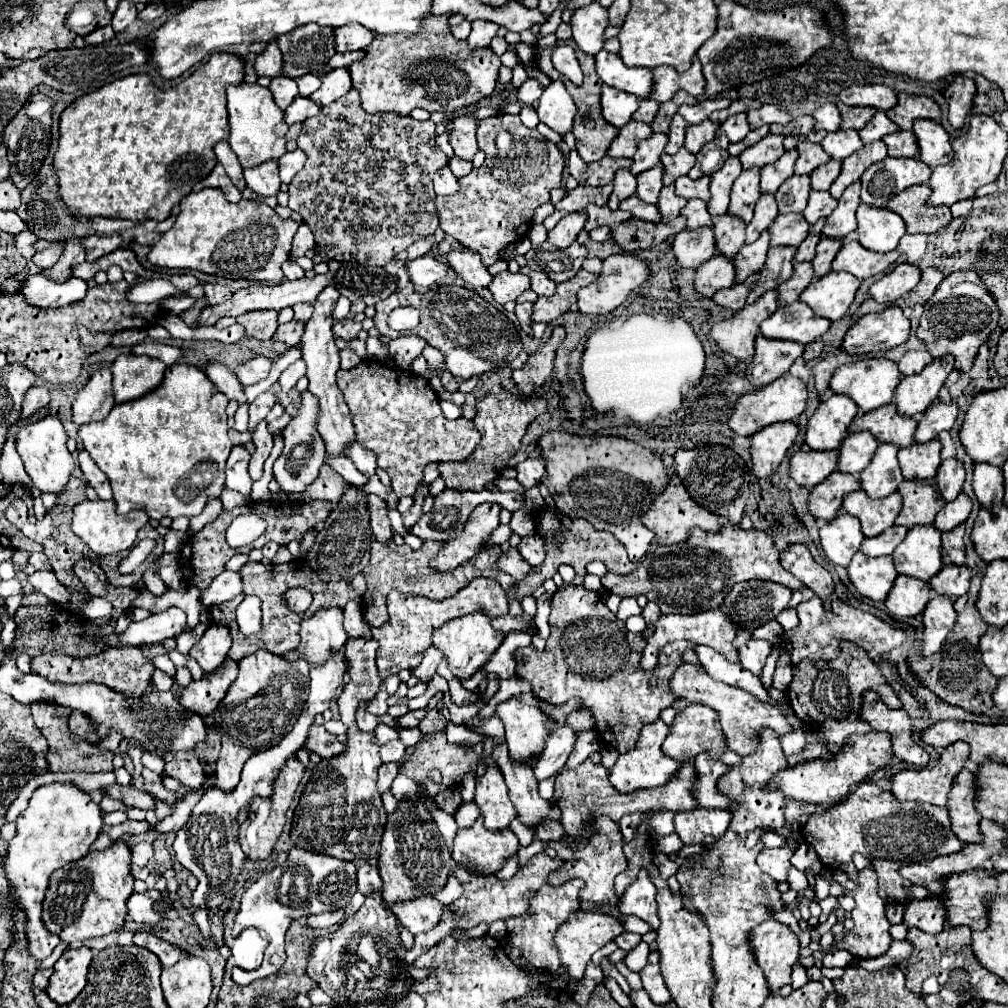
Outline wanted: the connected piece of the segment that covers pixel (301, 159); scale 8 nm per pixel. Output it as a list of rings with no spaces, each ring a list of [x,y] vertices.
[[[302,150],[286,152],[278,162],[280,162],[280,178],[282,178],[282,182],[290,184],[292,178],[298,174],[298,170],[302,170],[302,166],[306,162],[306,154]]]

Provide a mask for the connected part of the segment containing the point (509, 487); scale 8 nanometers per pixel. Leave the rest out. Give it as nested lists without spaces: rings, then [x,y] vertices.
[[[496,478],[494,486],[498,486],[502,492],[520,492],[526,494],[526,488],[518,482],[518,480],[510,480],[510,478]]]

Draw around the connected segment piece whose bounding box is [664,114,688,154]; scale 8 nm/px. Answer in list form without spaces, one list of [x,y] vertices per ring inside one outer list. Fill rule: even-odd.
[[[676,114],[674,118],[672,118],[672,124],[670,124],[670,132],[668,132],[668,144],[666,144],[666,148],[664,148],[664,152],[666,154],[674,154],[674,152],[678,152],[680,148],[682,148],[682,144],[684,144],[684,134],[686,134],[686,120],[680,116],[680,114]]]

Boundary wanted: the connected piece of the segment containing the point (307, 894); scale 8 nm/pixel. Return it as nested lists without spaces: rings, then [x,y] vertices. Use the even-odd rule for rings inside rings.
[[[290,848],[288,860],[284,864],[280,864],[272,872],[260,876],[260,880],[256,880],[242,894],[242,900],[240,900],[242,906],[236,916],[232,934],[238,936],[242,930],[254,926],[254,928],[258,928],[260,936],[268,940],[268,946],[264,952],[264,962],[258,970],[252,970],[252,972],[246,972],[242,968],[232,970],[234,982],[248,986],[250,982],[254,982],[258,978],[266,978],[266,974],[276,974],[286,960],[286,954],[282,952],[282,948],[284,948],[284,934],[290,928],[290,924],[302,916],[342,910],[342,908],[346,908],[346,904],[350,902],[354,892],[356,892],[356,868],[352,862]],[[294,898],[300,900],[298,906],[294,904]]]

